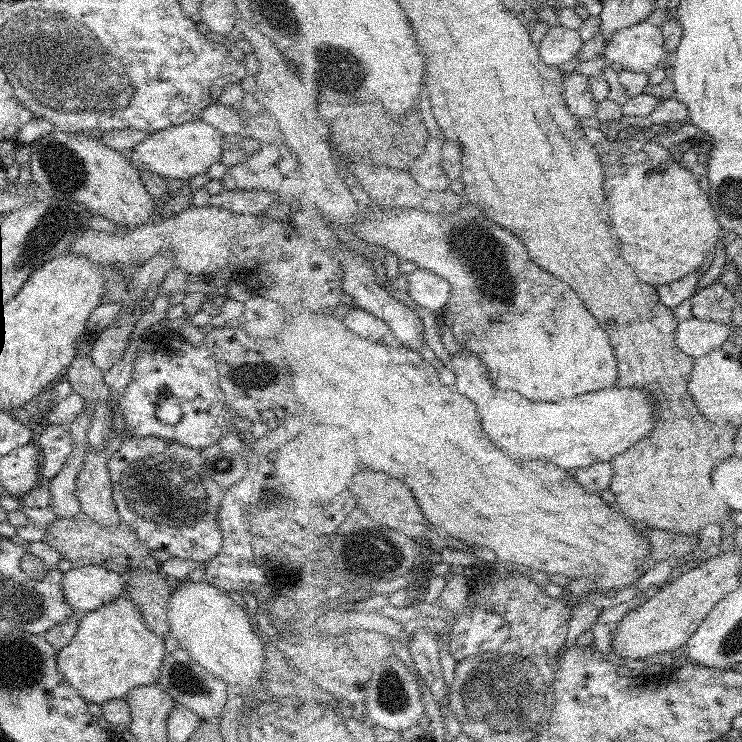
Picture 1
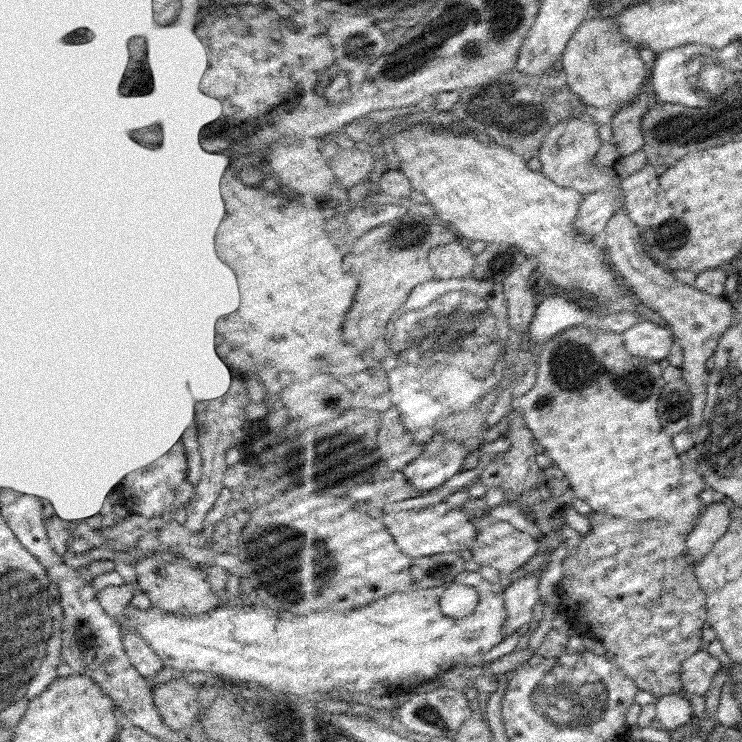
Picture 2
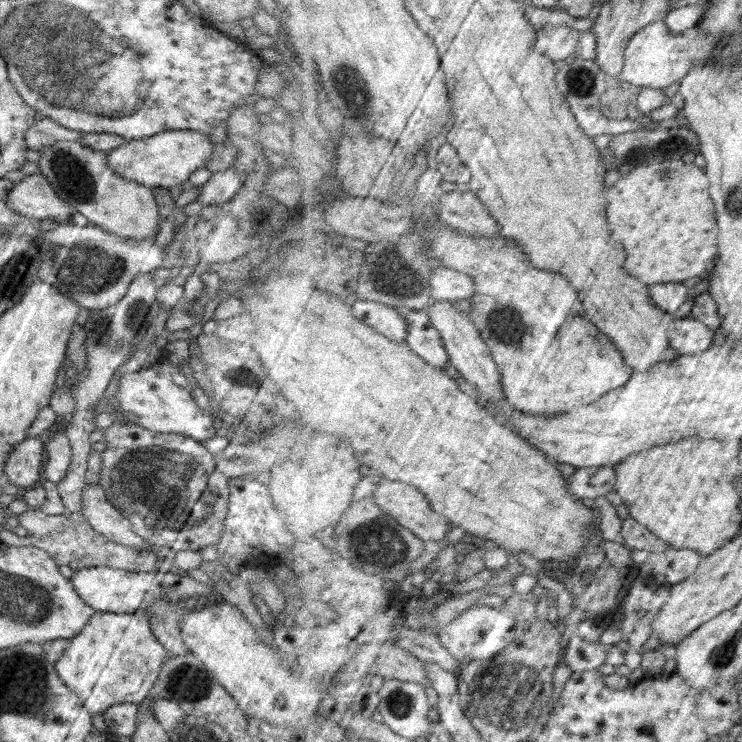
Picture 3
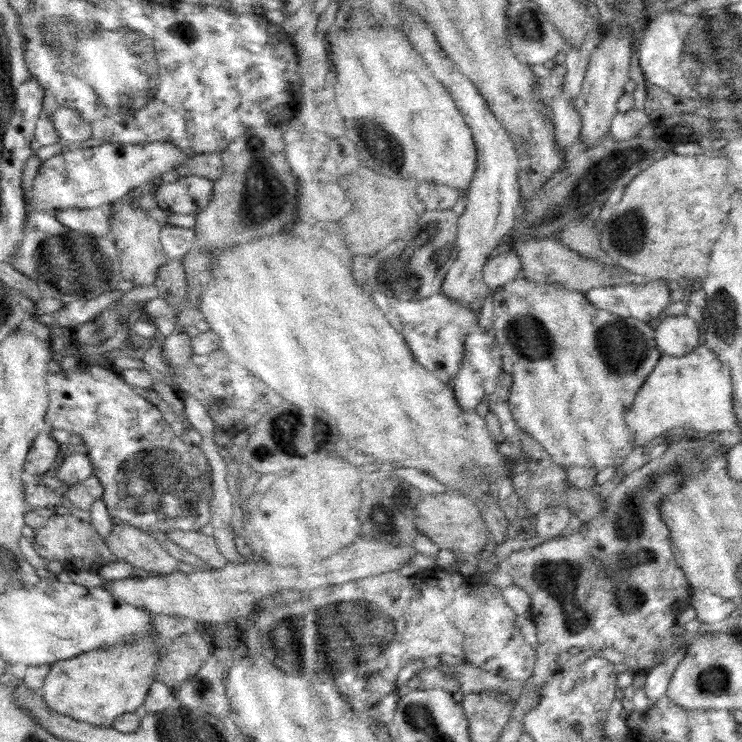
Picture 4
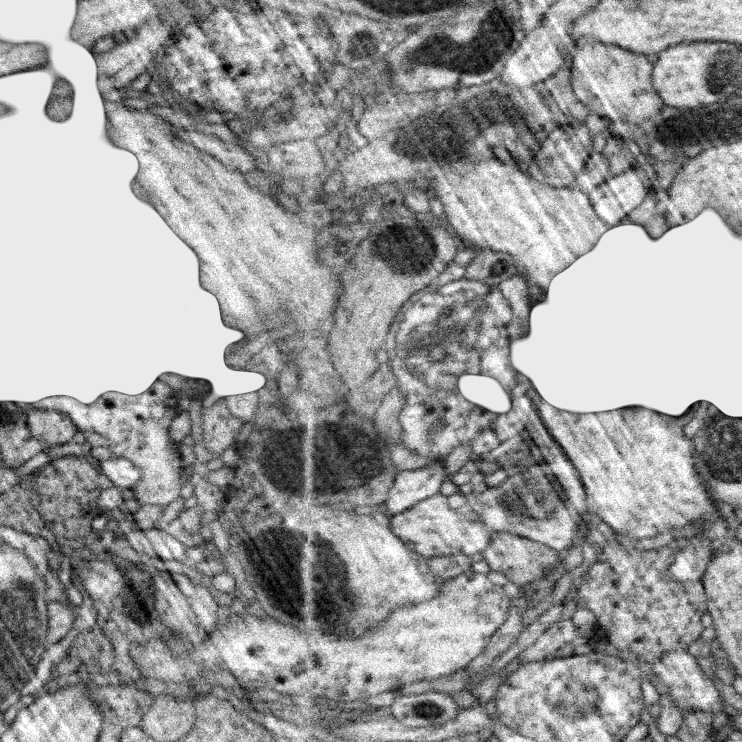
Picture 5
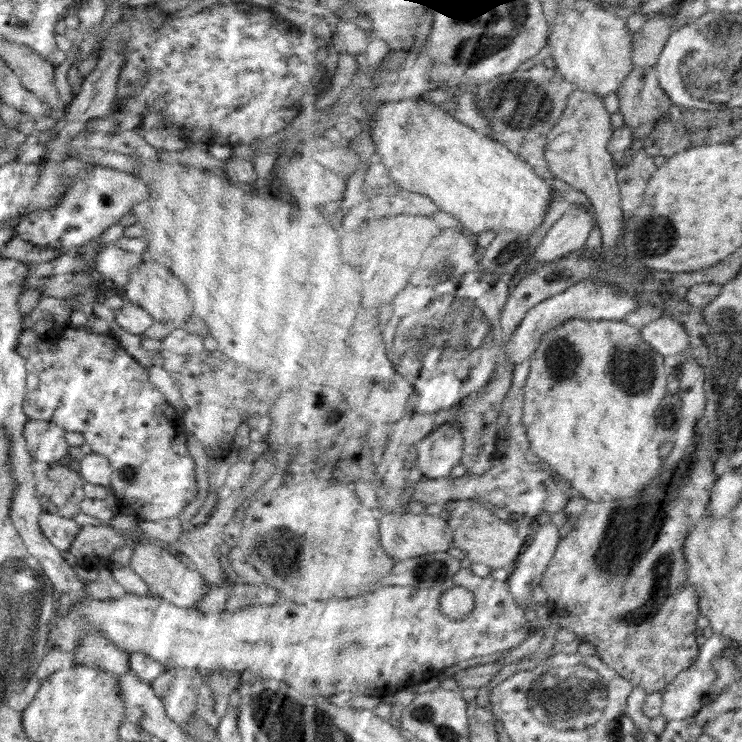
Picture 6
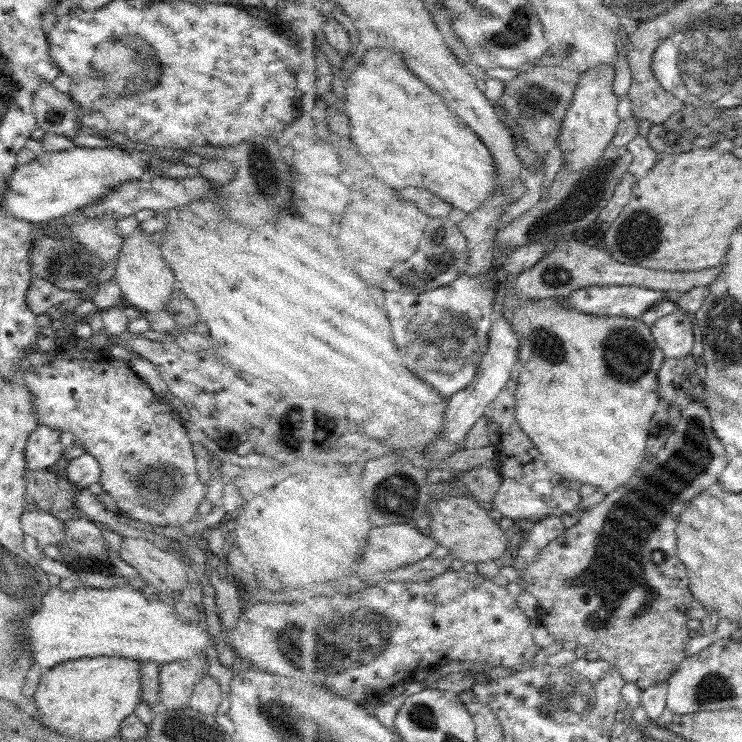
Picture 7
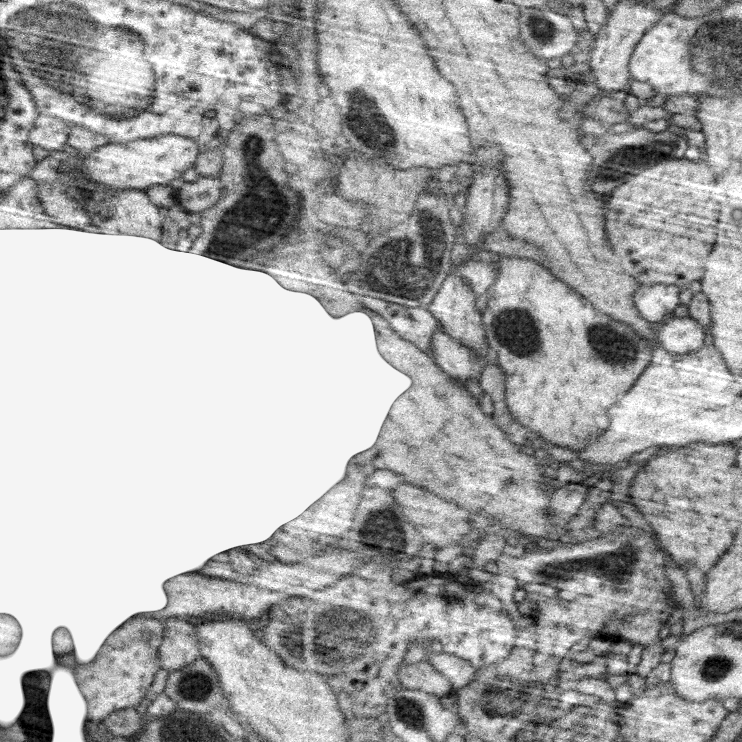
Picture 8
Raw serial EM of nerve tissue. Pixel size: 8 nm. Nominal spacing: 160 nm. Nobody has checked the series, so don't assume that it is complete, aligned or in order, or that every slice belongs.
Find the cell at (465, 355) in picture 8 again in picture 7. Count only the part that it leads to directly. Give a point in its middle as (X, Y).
(493, 376)

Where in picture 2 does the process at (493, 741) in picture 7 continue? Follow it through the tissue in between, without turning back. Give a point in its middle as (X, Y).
(476, 736)

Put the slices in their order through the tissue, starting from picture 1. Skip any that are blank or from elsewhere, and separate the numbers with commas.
1, 3, 8, 4, 7, 6, 2, 5

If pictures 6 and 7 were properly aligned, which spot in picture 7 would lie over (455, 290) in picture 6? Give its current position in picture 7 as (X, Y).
(455, 290)

